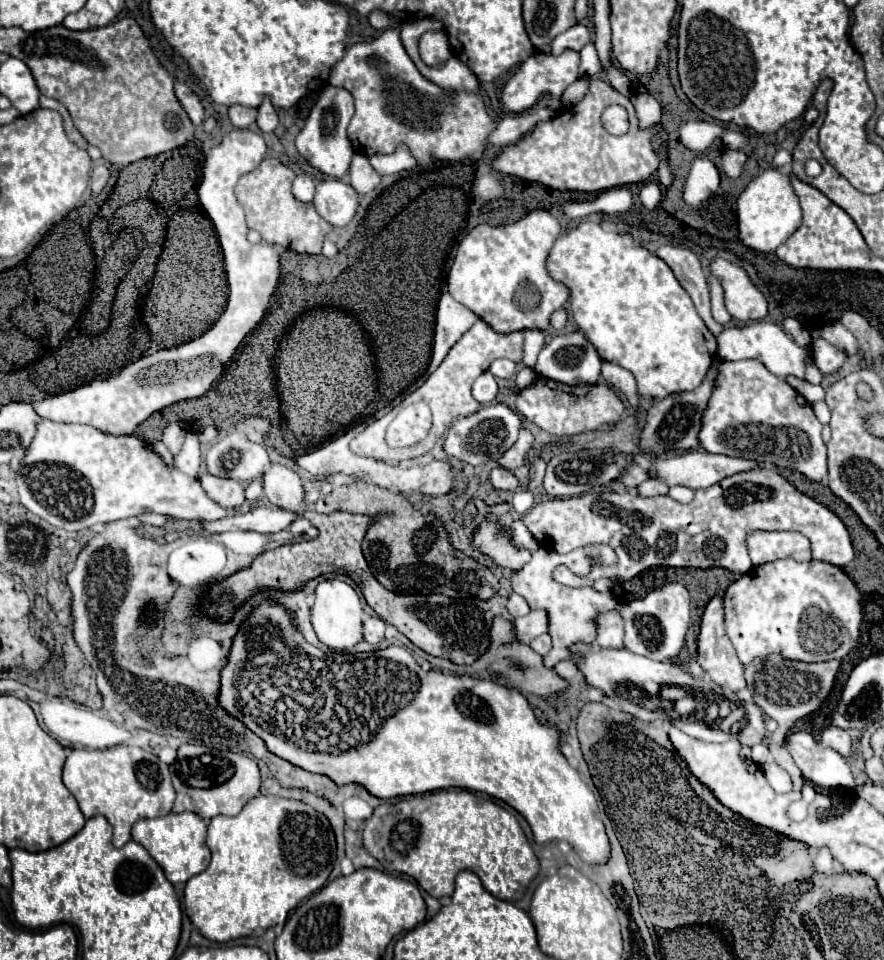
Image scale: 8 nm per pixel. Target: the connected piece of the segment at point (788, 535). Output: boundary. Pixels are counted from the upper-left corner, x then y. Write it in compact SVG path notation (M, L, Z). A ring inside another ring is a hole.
M752 532L746 540L754 566L778 560L810 560L810 540L800 532Z

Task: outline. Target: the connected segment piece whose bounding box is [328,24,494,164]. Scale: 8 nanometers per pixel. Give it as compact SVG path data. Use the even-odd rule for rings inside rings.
M400 24L386 28L376 40L354 44L346 50L344 58L330 70L330 86L338 86L348 90L354 96L356 114L348 124L348 138L356 152L374 156L374 154L390 154L398 144L406 144L422 164L432 160L462 160L474 158L480 160L486 148L486 136L494 130L494 120L488 116L486 106L478 94L470 92L446 92L426 80L406 54L400 40Z

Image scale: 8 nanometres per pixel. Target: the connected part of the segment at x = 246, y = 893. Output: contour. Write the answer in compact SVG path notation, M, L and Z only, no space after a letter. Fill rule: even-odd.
M256 796L238 816L212 818L208 824L206 844L212 852L212 860L204 872L186 882L184 911L204 938L220 944L250 936L258 928L266 930L276 924L284 924L302 898L316 894L326 884L336 850L334 832L324 814L304 802L286 800L280 796Z

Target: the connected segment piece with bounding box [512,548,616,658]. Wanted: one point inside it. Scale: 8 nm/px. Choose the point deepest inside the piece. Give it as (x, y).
(572, 612)

